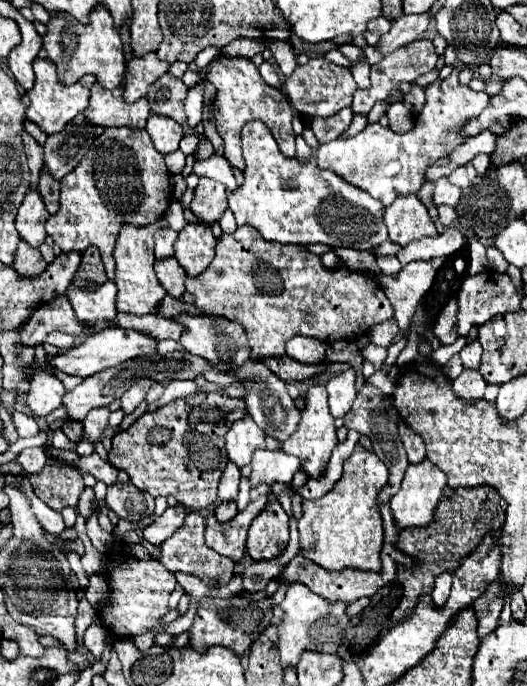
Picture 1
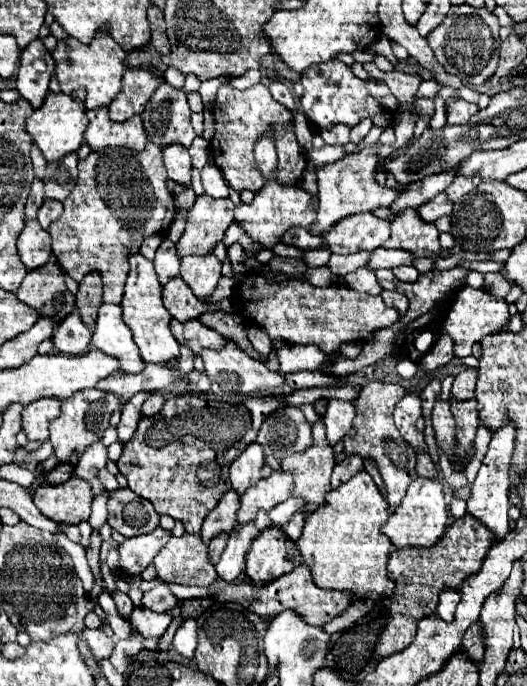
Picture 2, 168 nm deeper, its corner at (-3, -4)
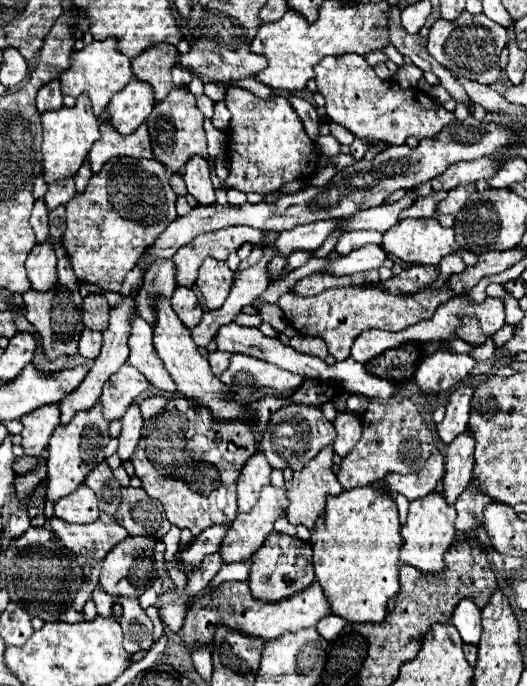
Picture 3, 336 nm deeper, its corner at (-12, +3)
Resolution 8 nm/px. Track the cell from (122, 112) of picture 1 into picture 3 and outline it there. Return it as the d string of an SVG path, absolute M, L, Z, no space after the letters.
M104 111L104 115L100 117L100 133L102 137L92 145L88 155L92 173L98 173L110 157L152 157L152 143L148 139L148 127L144 127L144 123L132 135L120 135L118 131L112 131L112 123L108 123L108 111Z

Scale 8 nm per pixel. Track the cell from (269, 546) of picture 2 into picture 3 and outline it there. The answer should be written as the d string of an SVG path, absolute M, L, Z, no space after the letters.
M274 531L262 547L252 555L250 559L250 577L248 585L252 589L252 595L262 601L280 601L286 599L302 589L306 589L314 581L314 567L312 567L312 547L308 541L302 541L298 537L282 535Z

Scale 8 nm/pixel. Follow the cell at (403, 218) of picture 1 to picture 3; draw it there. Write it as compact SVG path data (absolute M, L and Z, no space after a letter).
M402 219L384 233L384 249L394 257L416 265L438 265L440 259L454 251L454 227L442 227L436 219Z

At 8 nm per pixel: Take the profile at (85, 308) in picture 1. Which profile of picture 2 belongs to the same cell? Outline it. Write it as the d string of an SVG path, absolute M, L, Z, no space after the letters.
M101 304L91 344L117 358L119 370L125 374L139 374L145 368L139 348L133 342L133 334L121 318L121 306Z

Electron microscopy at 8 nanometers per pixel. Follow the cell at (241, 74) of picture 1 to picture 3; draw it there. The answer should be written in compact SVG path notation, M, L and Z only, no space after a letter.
M228 87L224 103L232 113L226 145L226 155L230 159L226 187L234 187L242 193L274 193L284 183L304 181L318 169L320 159L316 143L308 139L308 133L288 99L282 95L262 99L246 89Z

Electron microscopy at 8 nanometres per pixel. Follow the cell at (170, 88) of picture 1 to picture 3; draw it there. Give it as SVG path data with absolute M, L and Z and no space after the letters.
M184 87L172 89L164 101L154 105L150 117L146 119L146 125L148 125L148 131L150 131L154 157L158 161L162 161L168 167L170 173L180 171L192 155L208 157L208 153L206 153L206 133L204 133L202 123L204 123L204 115L200 115L200 109L196 107L196 97Z

